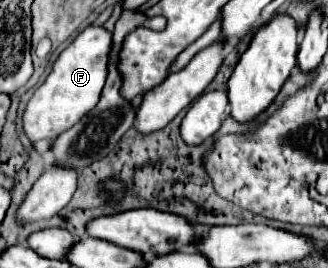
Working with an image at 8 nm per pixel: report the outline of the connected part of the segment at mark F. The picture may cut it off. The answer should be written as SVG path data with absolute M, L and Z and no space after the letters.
M89 25L73 39L73 43L67 49L59 53L51 73L47 75L43 85L37 87L23 113L23 131L31 143L37 143L41 139L53 141L63 131L71 129L87 111L91 111L97 105L107 77L109 49L111 33L107 33L103 27Z

